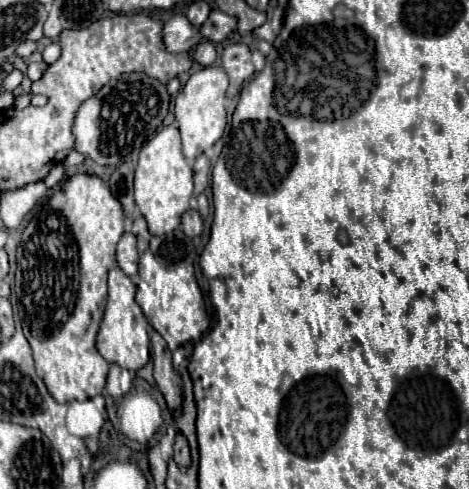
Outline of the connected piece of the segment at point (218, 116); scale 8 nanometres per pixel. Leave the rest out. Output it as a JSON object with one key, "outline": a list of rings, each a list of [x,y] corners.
{"outline":[[[203,67],[193,73],[185,87],[175,99],[175,121],[183,139],[183,155],[193,163],[205,149],[221,139],[225,131],[225,91],[227,91],[227,73],[221,67]]]}

